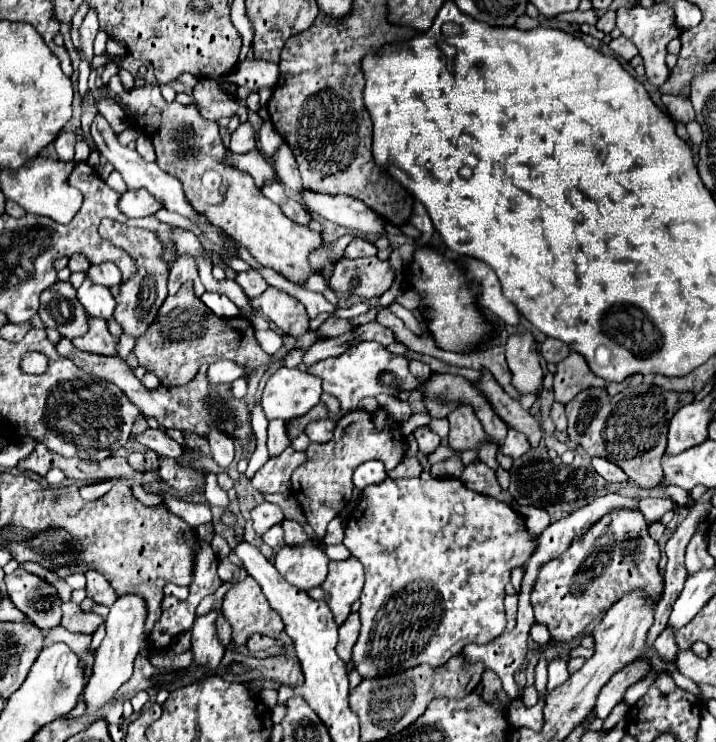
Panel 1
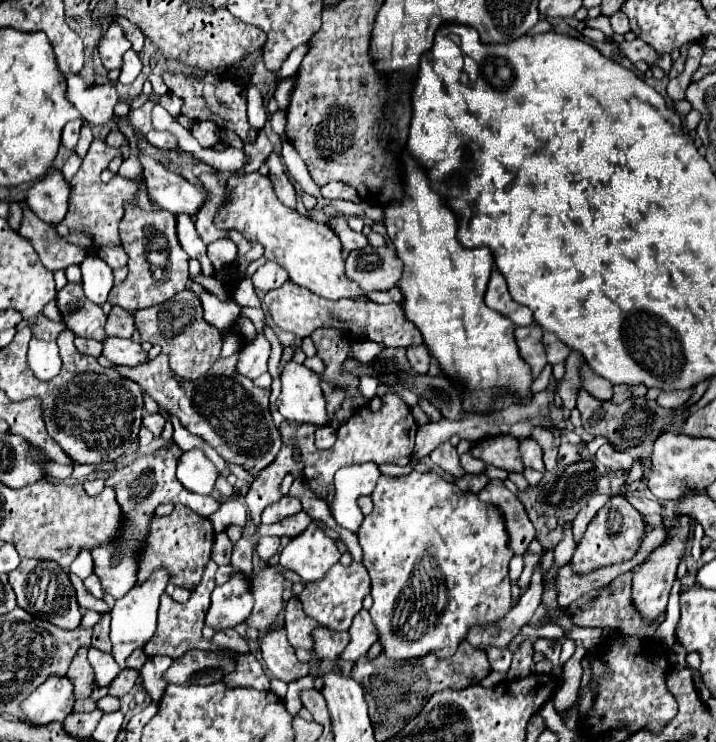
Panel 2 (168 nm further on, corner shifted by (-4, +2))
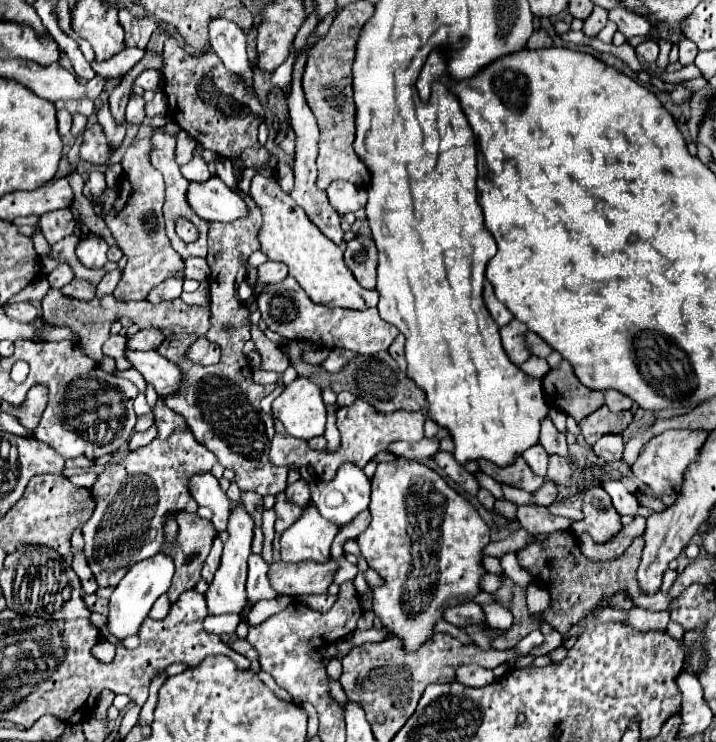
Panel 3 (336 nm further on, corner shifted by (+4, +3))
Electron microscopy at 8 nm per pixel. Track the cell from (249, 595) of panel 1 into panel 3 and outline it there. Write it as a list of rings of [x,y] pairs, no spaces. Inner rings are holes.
[[[271,562],[267,578],[279,594],[325,594],[335,568],[335,562],[327,566],[315,566],[315,562]]]

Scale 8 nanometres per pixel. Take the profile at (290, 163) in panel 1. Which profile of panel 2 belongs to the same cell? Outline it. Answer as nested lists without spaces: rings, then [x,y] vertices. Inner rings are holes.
[[[331,181],[325,187],[321,187],[321,195],[325,199],[345,199],[345,201],[361,203],[361,197],[359,197],[357,189],[353,189],[347,183],[341,183],[341,181]]]

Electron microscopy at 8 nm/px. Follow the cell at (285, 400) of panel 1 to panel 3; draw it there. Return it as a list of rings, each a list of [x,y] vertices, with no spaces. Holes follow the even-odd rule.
[[[295,378],[279,398],[273,400],[273,416],[279,418],[289,434],[309,440],[325,432],[325,404],[321,390],[309,378]]]

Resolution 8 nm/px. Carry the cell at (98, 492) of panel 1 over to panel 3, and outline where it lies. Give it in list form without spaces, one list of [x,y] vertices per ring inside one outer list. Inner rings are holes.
[[[85,472],[85,474],[75,474],[69,478],[75,486],[83,486],[83,488],[91,488],[97,480],[97,474],[95,472]]]

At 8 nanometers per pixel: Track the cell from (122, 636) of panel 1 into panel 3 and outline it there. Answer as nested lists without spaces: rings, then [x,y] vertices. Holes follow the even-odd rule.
[[[155,554],[153,558],[137,562],[125,578],[119,582],[119,586],[113,590],[111,600],[109,600],[109,616],[107,616],[107,628],[115,638],[127,638],[135,636],[141,630],[143,620],[147,618],[153,602],[169,590],[173,578],[173,560],[165,554]]]

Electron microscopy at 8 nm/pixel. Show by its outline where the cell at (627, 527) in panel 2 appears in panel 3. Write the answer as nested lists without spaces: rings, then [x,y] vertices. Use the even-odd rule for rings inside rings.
[[[595,488],[593,494],[585,496],[581,512],[583,518],[571,524],[571,532],[575,536],[589,534],[597,544],[607,544],[623,528],[621,516],[603,488]]]

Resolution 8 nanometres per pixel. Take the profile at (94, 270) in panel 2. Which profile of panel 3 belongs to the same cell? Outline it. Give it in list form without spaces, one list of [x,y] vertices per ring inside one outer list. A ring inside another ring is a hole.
[[[85,236],[79,244],[77,244],[77,258],[85,268],[93,268],[93,270],[103,270],[105,262],[107,262],[107,242],[103,238],[95,238],[95,236]]]

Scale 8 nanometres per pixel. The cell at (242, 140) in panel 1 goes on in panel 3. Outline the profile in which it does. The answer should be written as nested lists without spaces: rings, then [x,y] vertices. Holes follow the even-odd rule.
[[[215,18],[209,24],[209,40],[211,40],[213,52],[223,60],[225,68],[237,74],[245,82],[247,92],[253,94],[253,68],[245,52],[243,30],[233,22]]]

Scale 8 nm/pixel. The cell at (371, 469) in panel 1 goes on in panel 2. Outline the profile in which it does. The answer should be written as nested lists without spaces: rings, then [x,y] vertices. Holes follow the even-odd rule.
[[[361,463],[353,467],[343,467],[337,471],[331,517],[339,527],[357,535],[363,519],[357,499],[373,493],[379,475],[381,473],[375,463]]]

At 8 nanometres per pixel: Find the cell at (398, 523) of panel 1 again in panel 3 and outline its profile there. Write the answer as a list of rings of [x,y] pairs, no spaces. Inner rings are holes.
[[[397,460],[397,462],[385,462],[385,464],[377,466],[375,476],[371,478],[371,504],[369,504],[369,512],[371,512],[371,524],[367,526],[365,532],[359,534],[357,544],[361,548],[361,554],[367,560],[367,566],[373,568],[383,578],[381,586],[373,586],[371,588],[371,594],[373,594],[373,612],[383,622],[383,626],[393,636],[397,636],[403,642],[403,648],[407,652],[415,652],[419,646],[423,646],[435,634],[435,624],[437,624],[437,620],[443,618],[443,612],[447,608],[463,604],[463,602],[471,602],[481,592],[481,588],[479,588],[481,586],[481,578],[487,574],[485,568],[483,568],[483,548],[491,542],[491,538],[489,538],[489,526],[483,522],[483,518],[477,514],[477,510],[473,508],[473,504],[469,500],[465,500],[459,492],[455,492],[435,470],[431,470],[429,466],[425,466],[421,462],[415,462],[415,460],[409,460],[409,462],[407,460]]]

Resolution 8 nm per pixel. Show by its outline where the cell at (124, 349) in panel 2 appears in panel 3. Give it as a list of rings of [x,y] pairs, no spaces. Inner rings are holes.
[[[125,348],[125,358],[131,362],[131,368],[135,368],[145,378],[145,382],[157,390],[159,396],[177,392],[177,384],[181,380],[179,368],[167,358],[159,356],[155,350],[141,352]]]

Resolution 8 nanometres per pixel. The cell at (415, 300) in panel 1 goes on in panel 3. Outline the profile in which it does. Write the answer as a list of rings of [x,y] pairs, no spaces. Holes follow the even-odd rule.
[[[255,174],[251,180],[249,194],[263,214],[263,226],[257,234],[261,252],[269,260],[285,262],[289,266],[289,276],[293,276],[301,284],[301,288],[313,302],[353,310],[365,310],[377,306],[379,302],[377,290],[365,290],[353,278],[351,270],[343,262],[341,248],[321,234],[321,230],[307,218],[307,214],[295,200],[279,188],[275,178],[261,178],[261,174]]]

